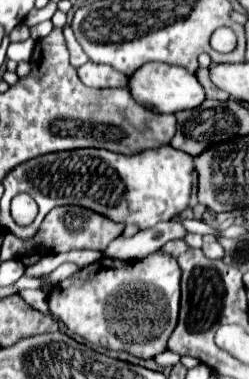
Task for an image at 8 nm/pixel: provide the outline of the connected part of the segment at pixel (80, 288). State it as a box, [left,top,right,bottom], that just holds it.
[48,251,181,359]

